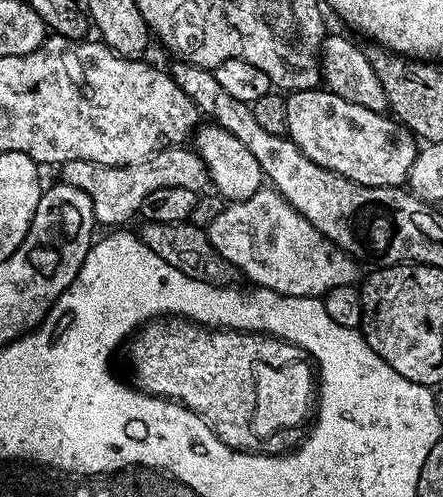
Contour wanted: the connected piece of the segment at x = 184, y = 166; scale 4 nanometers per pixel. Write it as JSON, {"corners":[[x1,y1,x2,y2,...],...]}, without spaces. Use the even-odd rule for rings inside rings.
{"corners":[[164,148,131,166,102,166,89,160,73,160,62,163,62,170,62,181,73,188,81,188,81,192,93,200,95,221,100,227,111,226,107,228,122,227,131,217,136,217,145,196,157,192,157,188,189,188,203,192,209,186,205,164,191,148]]}

